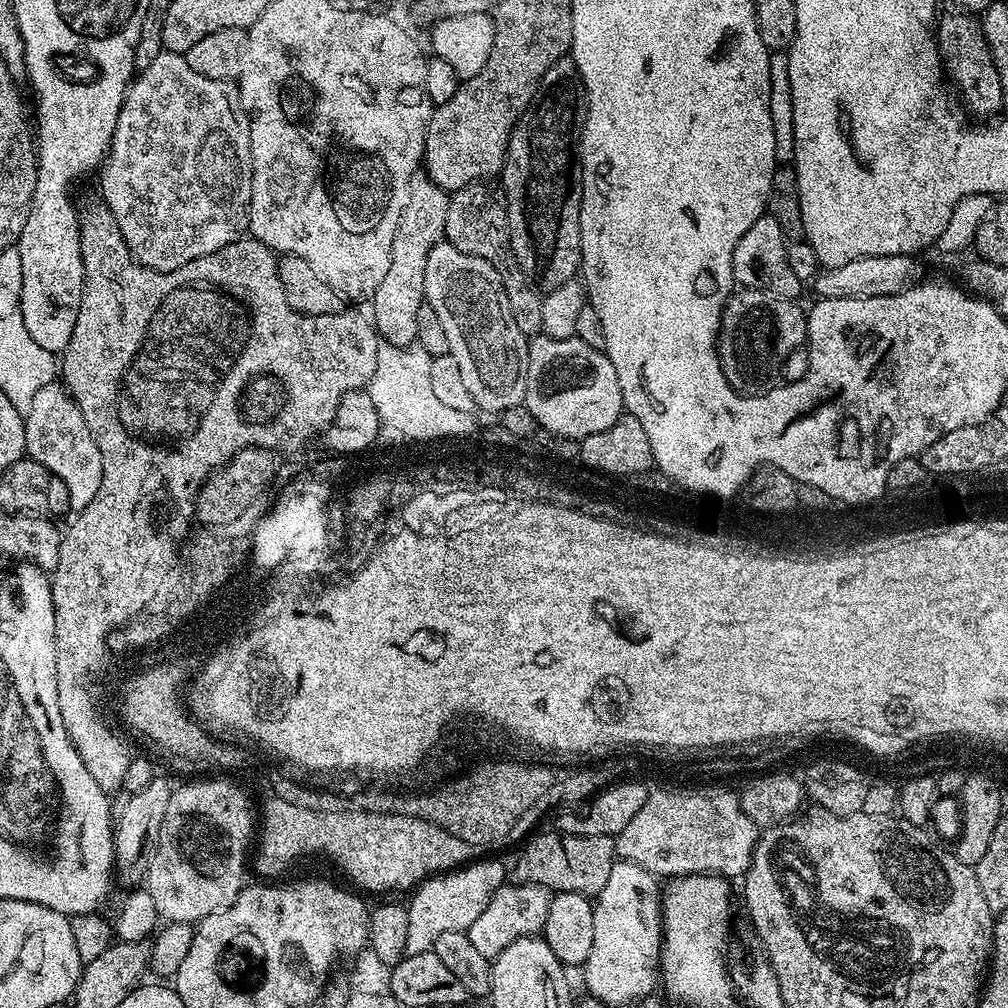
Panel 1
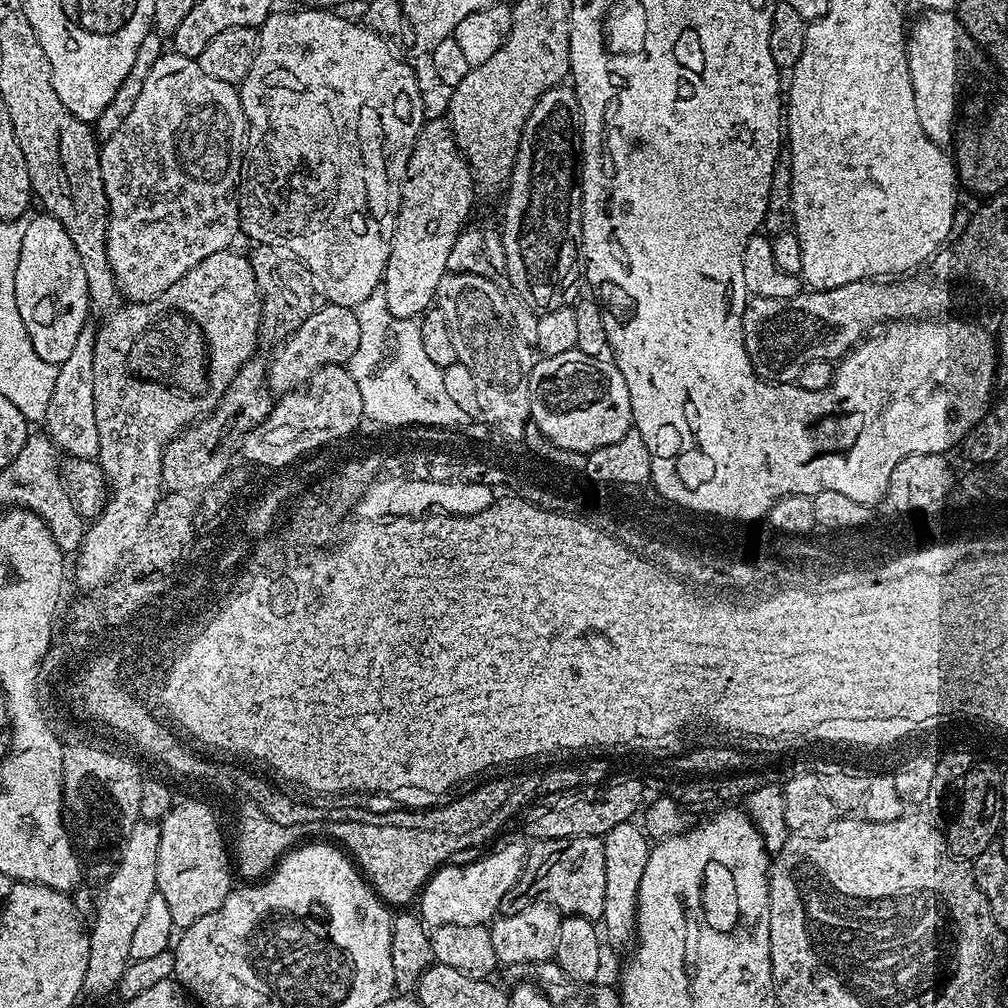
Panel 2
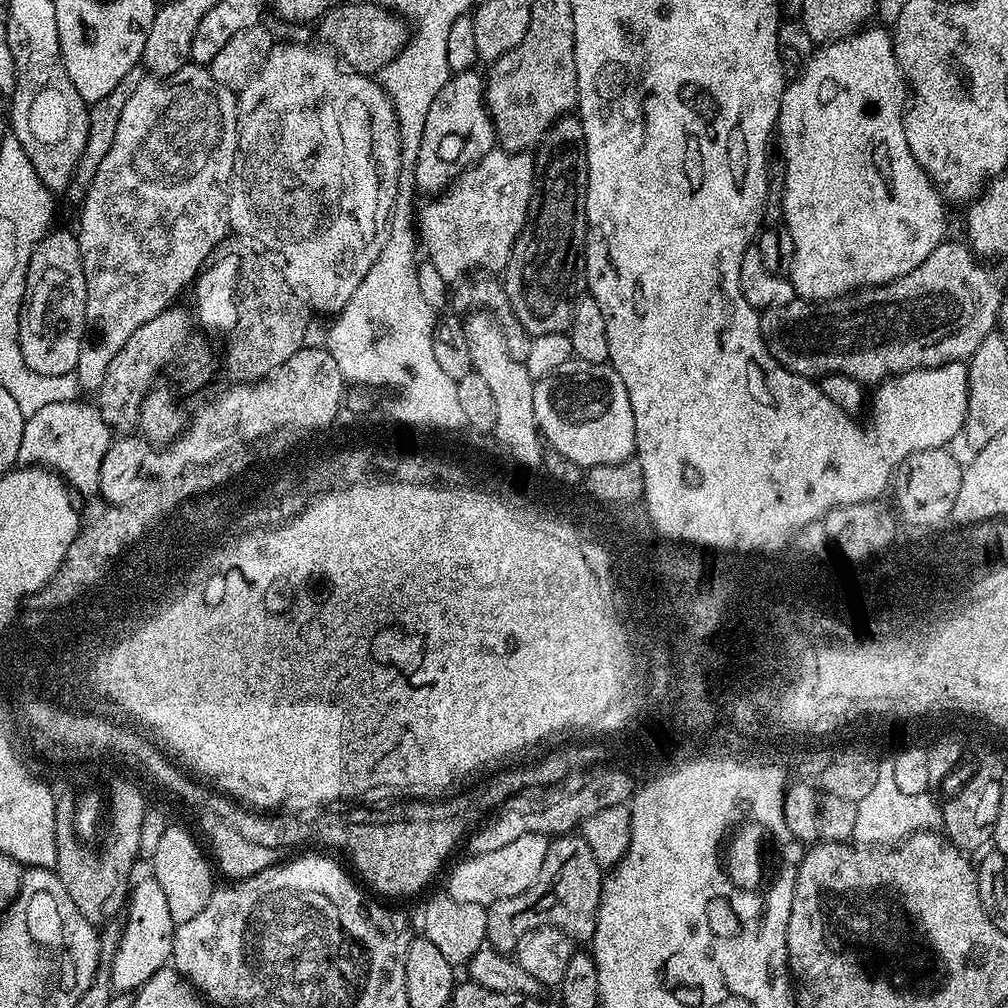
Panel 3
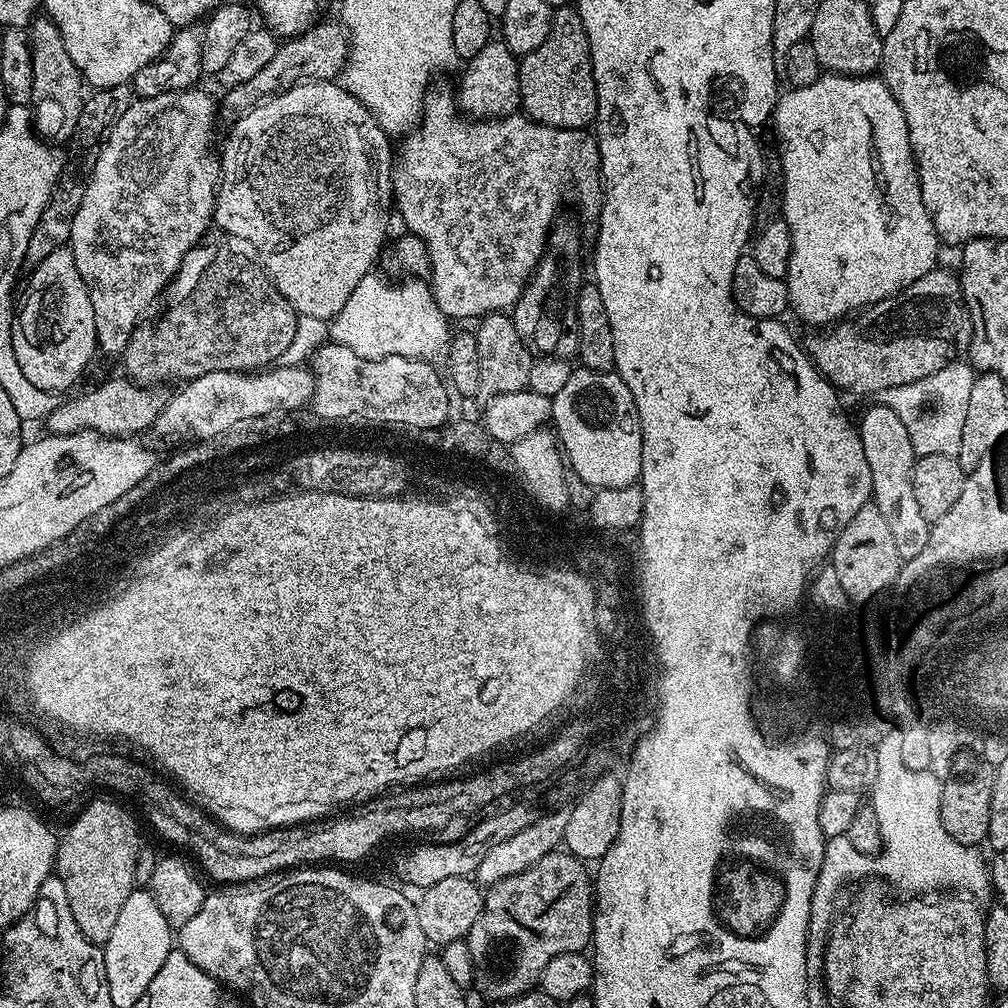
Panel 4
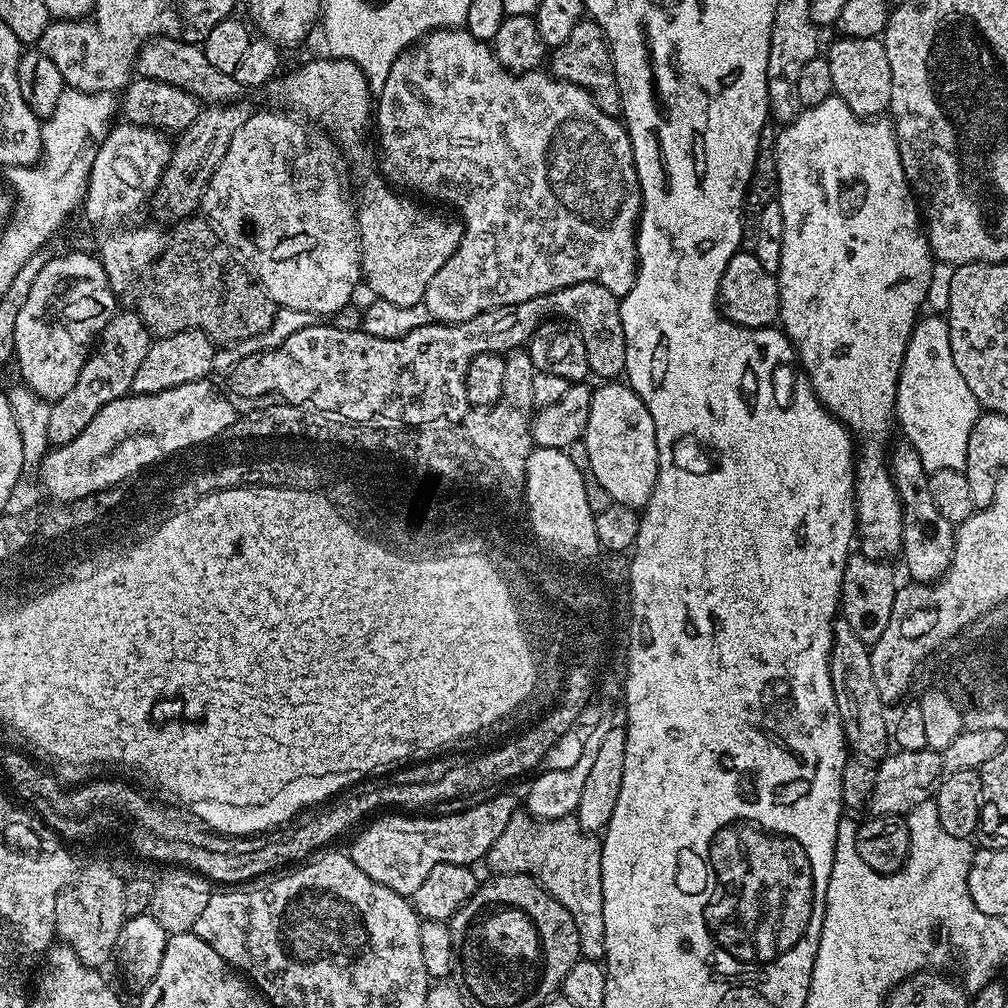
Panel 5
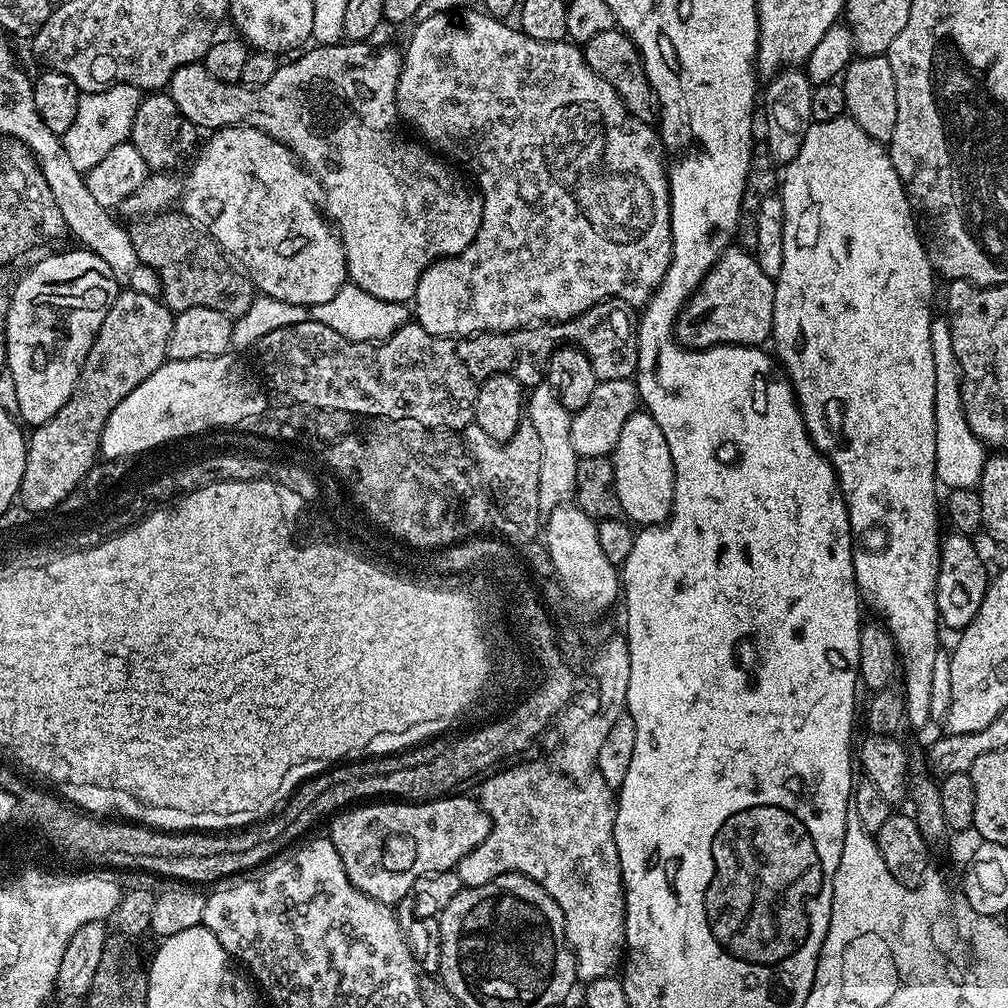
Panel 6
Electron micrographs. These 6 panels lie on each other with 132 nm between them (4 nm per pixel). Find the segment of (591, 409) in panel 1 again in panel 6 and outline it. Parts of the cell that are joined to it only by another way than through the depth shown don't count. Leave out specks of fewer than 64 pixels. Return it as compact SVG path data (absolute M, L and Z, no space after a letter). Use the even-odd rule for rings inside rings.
M637 410L630 418L626 418L610 459L614 466L618 502L622 502L624 516L636 526L664 523L672 515L676 485L674 458L670 458L670 446L662 435L662 426L654 422L647 410Z

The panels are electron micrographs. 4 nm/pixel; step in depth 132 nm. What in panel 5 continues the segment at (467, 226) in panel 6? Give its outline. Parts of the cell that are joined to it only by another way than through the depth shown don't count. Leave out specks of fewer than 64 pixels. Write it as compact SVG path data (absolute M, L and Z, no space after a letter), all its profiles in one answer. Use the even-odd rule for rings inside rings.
M153 38L141 47L134 60L134 68L141 77L186 90L205 105L231 104L242 96L240 84L232 77L231 72L214 70L214 66L206 62L203 47L196 42ZM335 58L327 59L312 60L309 64L304 64L301 68L296 68L293 72L286 73L284 81L280 84L280 100L285 104L281 105L285 109L299 114L305 121L315 122L336 141L337 145L345 153L360 152L364 148L364 139L368 136L368 128L370 132L370 125L374 120L373 89L369 88L368 80L364 77L363 70L354 62ZM383 175L368 176L360 188L360 204L356 208L356 223L360 226L360 247L362 249L362 276L379 299L394 306L414 306L423 301L426 286L442 266L458 250L464 233L463 223L459 219L447 220L444 216L435 216L408 200L403 200L399 191L386 183Z

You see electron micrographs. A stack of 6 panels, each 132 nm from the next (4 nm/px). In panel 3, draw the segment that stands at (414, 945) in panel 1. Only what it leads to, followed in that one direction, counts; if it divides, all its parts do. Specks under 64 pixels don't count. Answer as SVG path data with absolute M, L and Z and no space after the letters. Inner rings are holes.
M522 834L515 842L502 846L490 854L468 856L448 876L446 892L458 902L489 905L514 894L522 894L538 878L542 862L546 862L549 837L542 834Z

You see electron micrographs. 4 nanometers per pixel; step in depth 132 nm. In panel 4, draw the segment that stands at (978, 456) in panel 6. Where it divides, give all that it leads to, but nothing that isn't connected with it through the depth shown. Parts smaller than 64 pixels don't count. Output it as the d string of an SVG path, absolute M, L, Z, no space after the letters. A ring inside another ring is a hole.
M952 361L932 375L918 382L904 383L902 386L888 387L877 392L875 403L886 405L894 410L910 434L912 449L917 457L924 455L948 455L957 457L961 448L962 427L966 422L966 411L970 404L970 391L976 374L965 361ZM932 407L932 412L922 416L924 408Z

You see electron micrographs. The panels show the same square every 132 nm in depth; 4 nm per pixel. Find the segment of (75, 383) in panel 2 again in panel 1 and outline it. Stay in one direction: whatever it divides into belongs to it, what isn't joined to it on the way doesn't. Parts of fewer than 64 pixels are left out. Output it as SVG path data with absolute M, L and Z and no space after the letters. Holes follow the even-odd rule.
M63 383L47 384L34 394L30 410L24 416L24 429L27 459L46 466L46 470L62 480L68 491L69 509L85 508L94 494L98 494L98 486L102 486L102 454L98 454L98 446L86 418L82 418L82 410L78 410Z

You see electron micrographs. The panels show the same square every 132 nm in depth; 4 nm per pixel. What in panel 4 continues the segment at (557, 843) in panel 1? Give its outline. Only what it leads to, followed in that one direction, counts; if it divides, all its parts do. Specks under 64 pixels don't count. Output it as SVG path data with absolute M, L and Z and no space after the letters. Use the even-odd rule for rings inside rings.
M557 850L526 871L500 880L484 892L484 905L470 926L466 943L474 969L474 988L486 999L499 1002L524 996L539 985L542 970L546 970L550 958L567 952L584 952L591 945L594 880L589 869L587 872L584 868L587 868L585 861L579 855Z

